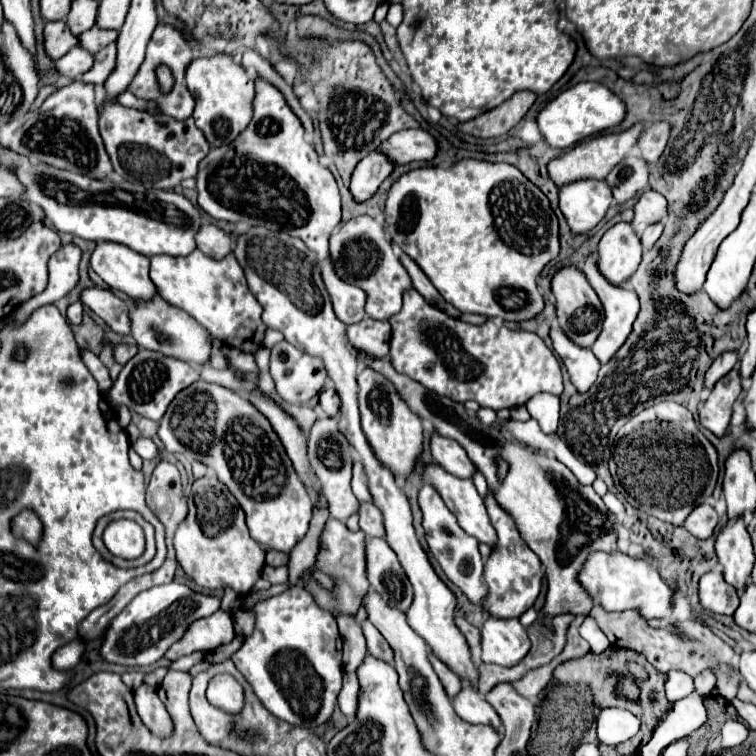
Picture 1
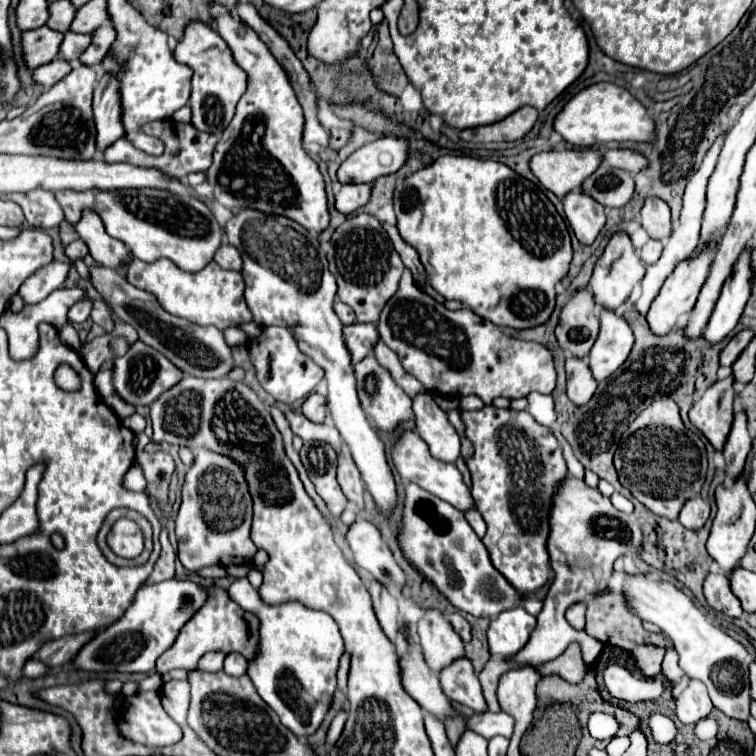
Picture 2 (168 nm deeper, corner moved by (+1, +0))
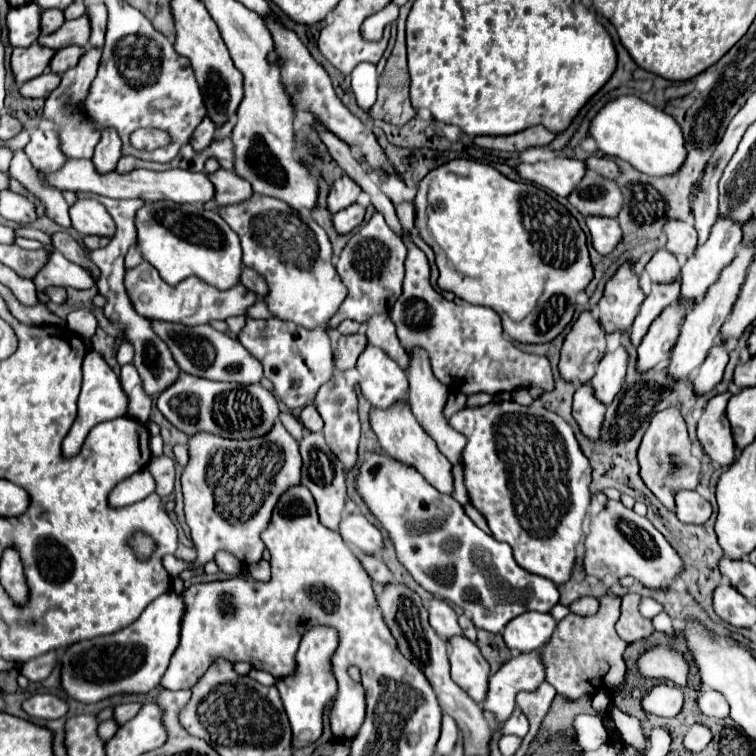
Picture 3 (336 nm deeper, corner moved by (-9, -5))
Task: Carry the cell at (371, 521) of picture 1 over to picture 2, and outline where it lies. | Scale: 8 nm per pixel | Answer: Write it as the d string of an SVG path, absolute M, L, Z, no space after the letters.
M342 448L340 452L336 452L336 458L338 458L338 472L336 472L336 478L338 478L338 484L344 492L344 496L352 502L356 502L358 508L364 508L364 482L362 482L362 476L358 472L358 468L354 466L354 460L350 458L350 452L346 448Z

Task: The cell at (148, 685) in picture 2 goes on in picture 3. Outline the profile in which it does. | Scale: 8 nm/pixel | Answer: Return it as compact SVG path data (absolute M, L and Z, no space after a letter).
M122 703L122 705L116 705L114 717L116 717L118 725L124 725L126 721L130 721L138 713L140 707L142 707L142 703Z

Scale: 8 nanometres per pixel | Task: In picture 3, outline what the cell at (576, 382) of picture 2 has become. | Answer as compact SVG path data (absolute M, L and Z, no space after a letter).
M588 383L578 385L574 393L574 405L572 405L572 415L576 423L580 425L582 433L588 435L590 439L596 439L600 435L600 423L604 419L604 403L600 403L594 395L594 389Z

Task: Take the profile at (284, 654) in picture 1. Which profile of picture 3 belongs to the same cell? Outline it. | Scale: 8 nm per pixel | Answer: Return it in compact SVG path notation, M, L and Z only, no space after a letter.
M324 625L310 627L300 641L294 673L276 679L276 689L280 691L284 711L292 725L292 747L294 749L306 747L322 735L324 707L332 701L332 697L338 691L338 683L332 673L332 655L336 653L336 649L338 649L338 633L334 627L324 627Z

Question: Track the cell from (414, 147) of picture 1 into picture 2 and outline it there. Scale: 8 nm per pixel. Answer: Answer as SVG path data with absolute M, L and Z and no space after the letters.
M384 136L384 138L378 138L366 146L362 146L360 150L356 150L354 154L350 154L342 166L338 168L336 172L336 178L340 184L364 184L364 182L374 182L376 178L380 176L386 176L386 174L392 174L396 172L404 162L406 162L406 140L402 138L392 138L392 136Z

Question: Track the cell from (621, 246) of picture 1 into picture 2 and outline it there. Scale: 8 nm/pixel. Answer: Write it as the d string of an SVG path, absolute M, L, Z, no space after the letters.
M616 232L610 238L604 254L600 256L600 260L594 266L594 274L590 278L588 290L594 294L594 300L598 306L602 306L606 310L616 310L620 304L626 302L626 298L632 294L634 286L642 280L642 276L644 276L644 264L640 260L640 256L634 252L628 234Z

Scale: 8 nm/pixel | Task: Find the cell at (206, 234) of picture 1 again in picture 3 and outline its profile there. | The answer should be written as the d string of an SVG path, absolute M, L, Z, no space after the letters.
M242 267L240 283L242 283L244 287L248 287L250 291L254 291L258 297L266 295L266 283L264 283L264 279L262 279L254 269L250 269L250 267Z

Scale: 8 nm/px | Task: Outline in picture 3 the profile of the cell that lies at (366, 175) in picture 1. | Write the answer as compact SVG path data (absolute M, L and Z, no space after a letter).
M352 203L350 207L338 211L334 215L334 227L338 233L350 233L354 231L362 221L364 221L364 215L366 215L366 207L364 205L358 205L358 203Z

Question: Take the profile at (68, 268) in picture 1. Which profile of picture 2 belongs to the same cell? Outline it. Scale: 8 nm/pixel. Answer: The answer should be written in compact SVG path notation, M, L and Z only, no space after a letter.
M74 240L72 244L68 244L66 248L66 256L68 258L84 258L88 254L88 246L82 240Z

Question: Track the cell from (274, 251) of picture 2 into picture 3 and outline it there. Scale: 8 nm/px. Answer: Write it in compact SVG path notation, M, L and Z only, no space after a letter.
M252 197L238 205L222 207L218 213L232 227L232 231L238 233L242 243L244 265L252 267L266 279L268 293L262 297L262 301L266 303L270 315L282 321L294 321L298 325L304 325L306 329L316 329L316 327L328 329L328 321L340 309L342 301L348 295L348 289L340 281L340 275L332 263L332 245L324 229L306 213L292 211L292 207L288 207L286 203L280 203L280 199Z

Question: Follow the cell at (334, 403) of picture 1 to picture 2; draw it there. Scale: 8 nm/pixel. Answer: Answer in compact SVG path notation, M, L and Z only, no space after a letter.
M310 394L302 404L302 414L312 422L324 422L324 418L326 418L324 398L320 394Z

